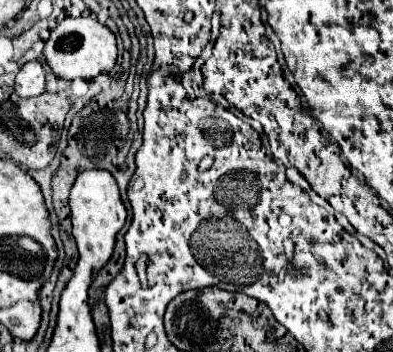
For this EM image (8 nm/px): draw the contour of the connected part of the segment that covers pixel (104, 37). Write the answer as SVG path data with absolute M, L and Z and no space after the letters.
M66 17L62 23L58 23L52 33L50 33L50 39L46 41L46 47L44 47L44 55L46 55L46 61L48 65L52 67L52 71L60 77L60 79L66 79L66 81L72 81L76 77L80 79L94 79L102 73L110 73L114 63L116 63L116 57L118 57L118 51L116 51L116 37L114 33L102 25L100 21L96 19L90 19L90 17Z

